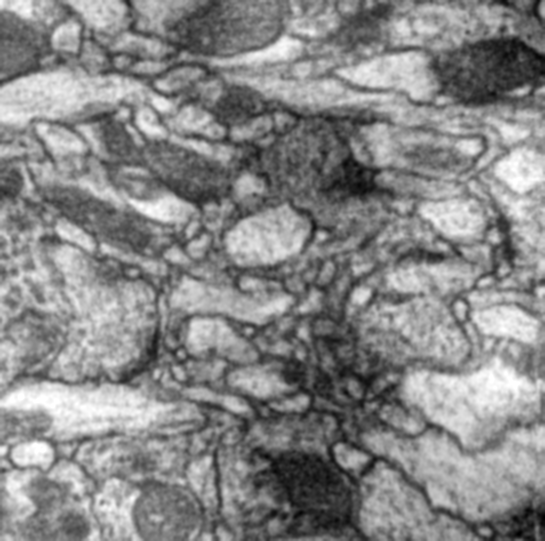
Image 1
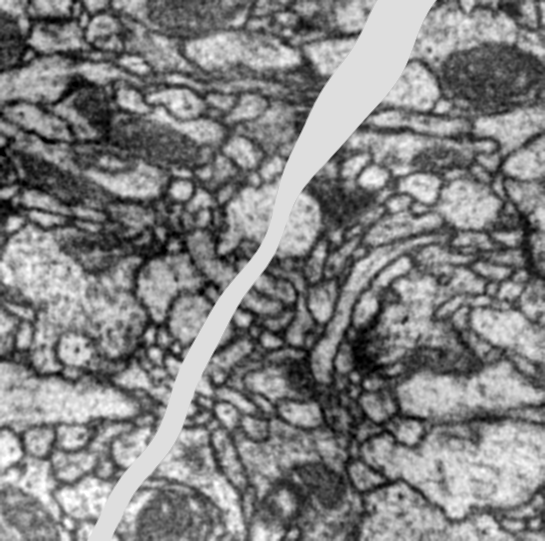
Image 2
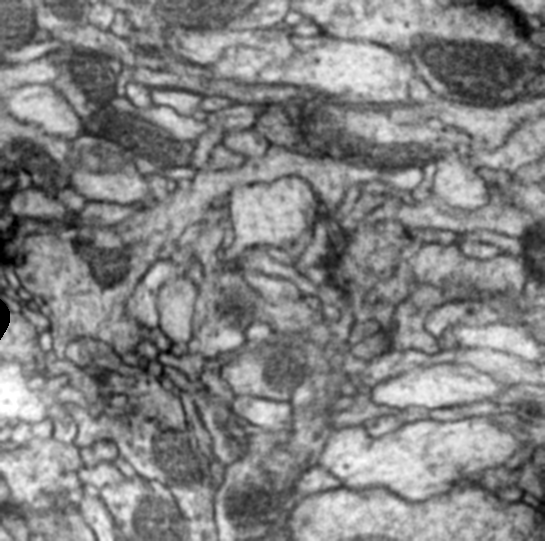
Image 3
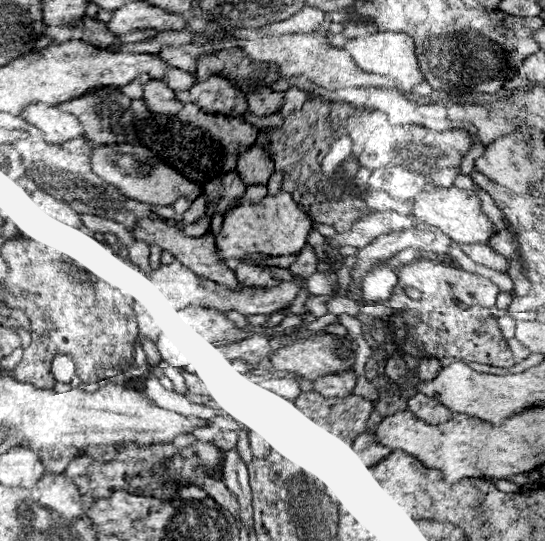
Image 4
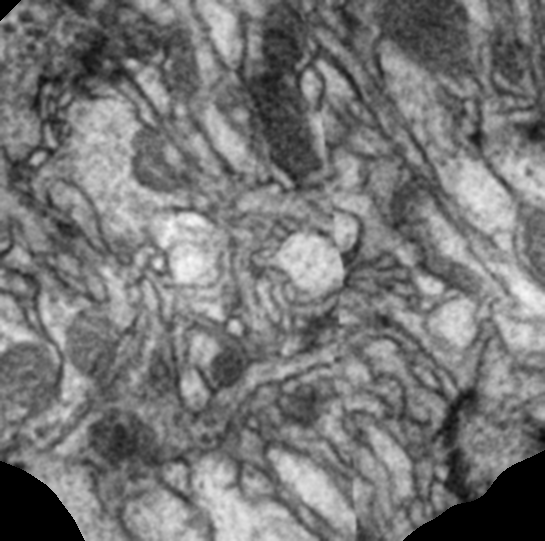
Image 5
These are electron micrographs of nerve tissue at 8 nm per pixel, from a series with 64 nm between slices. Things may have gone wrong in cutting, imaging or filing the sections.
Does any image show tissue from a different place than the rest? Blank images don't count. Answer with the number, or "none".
none

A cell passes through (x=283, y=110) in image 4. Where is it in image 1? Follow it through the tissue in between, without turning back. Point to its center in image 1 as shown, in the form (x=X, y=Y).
(x=283, y=122)

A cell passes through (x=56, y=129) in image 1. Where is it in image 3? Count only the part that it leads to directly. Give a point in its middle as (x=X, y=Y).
(x=36, y=104)

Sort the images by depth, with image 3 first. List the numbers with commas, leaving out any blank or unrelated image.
3, 5, 2, 4, 1

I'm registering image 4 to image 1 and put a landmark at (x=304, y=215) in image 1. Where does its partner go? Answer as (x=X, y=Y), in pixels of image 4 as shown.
(x=304, y=211)

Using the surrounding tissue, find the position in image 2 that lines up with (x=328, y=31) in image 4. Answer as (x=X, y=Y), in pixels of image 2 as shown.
(x=285, y=38)

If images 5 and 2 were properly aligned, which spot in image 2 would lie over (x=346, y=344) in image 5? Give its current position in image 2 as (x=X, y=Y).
(x=395, y=280)

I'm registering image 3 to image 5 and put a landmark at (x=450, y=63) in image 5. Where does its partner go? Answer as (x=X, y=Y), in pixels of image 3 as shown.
(x=246, y=9)

